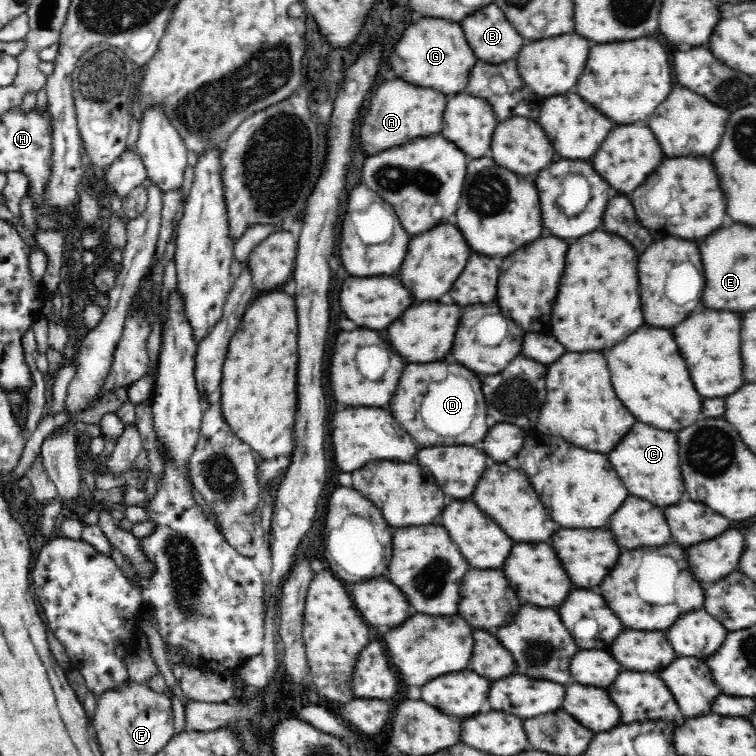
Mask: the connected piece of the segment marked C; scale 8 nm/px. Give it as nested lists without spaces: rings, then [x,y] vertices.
[[[636,422],[636,426],[632,426],[632,434],[628,434],[628,438],[622,438],[620,446],[616,446],[616,450],[608,454],[608,458],[630,494],[646,498],[658,506],[672,506],[682,500],[684,484],[678,460],[678,436],[674,432]]]

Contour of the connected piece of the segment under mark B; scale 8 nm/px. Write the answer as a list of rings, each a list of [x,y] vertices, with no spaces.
[[[496,3],[467,16],[461,24],[474,54],[490,63],[516,57],[526,43]]]

